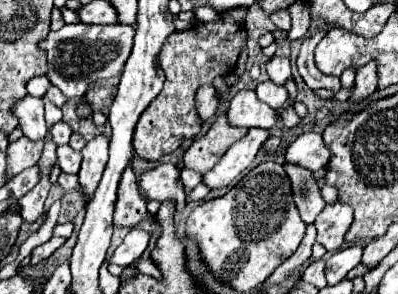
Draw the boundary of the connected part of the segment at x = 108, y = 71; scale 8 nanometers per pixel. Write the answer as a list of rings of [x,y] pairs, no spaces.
[[[67,24],[57,32],[51,32],[39,46],[47,52],[49,72],[47,78],[67,98],[79,98],[87,90],[89,80],[115,78],[123,72],[123,64],[131,54],[135,38],[135,26],[113,24],[113,26],[91,26],[91,24]]]

